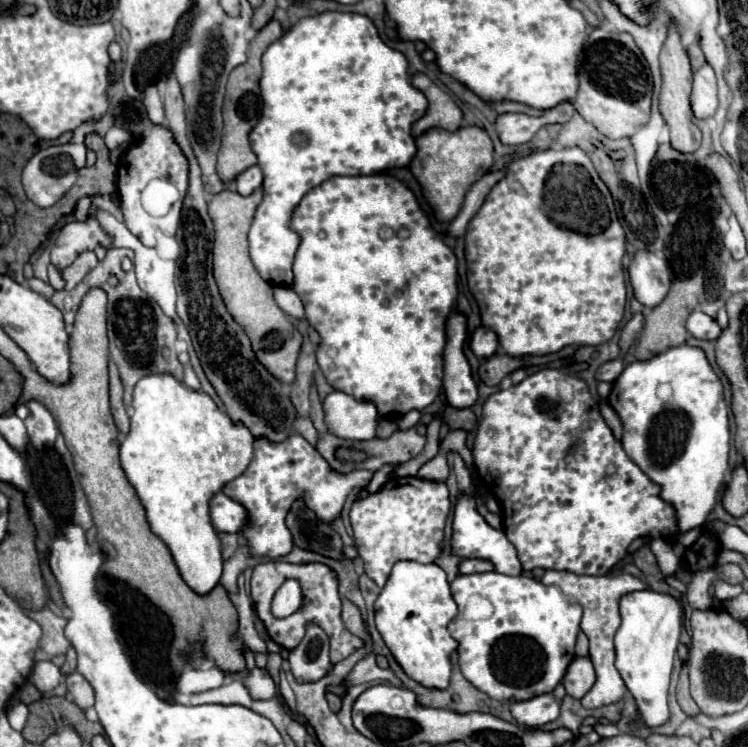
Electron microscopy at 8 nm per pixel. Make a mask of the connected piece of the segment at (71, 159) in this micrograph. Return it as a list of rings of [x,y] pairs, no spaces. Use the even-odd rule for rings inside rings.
[[[66,143],[38,151],[22,171],[22,185],[26,197],[38,207],[52,207],[76,183],[78,169],[82,169],[84,165],[86,165],[86,145]]]

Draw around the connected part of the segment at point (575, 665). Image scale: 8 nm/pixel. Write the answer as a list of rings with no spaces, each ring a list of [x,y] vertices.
[[[576,657],[570,663],[568,673],[564,677],[566,693],[574,699],[582,699],[592,689],[594,683],[596,683],[596,671],[592,661],[588,657]]]

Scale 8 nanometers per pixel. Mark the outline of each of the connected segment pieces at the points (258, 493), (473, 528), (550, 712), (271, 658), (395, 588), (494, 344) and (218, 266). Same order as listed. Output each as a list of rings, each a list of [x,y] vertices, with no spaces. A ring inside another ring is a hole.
[[[292,433],[288,441],[272,443],[266,437],[254,439],[254,457],[248,465],[248,469],[232,479],[228,485],[222,487],[222,493],[230,499],[238,501],[246,513],[248,521],[242,529],[242,535],[248,541],[250,553],[254,557],[270,557],[278,559],[292,551],[294,541],[292,533],[286,527],[286,515],[296,499],[302,499],[308,509],[320,517],[320,521],[336,521],[342,513],[342,505],[346,501],[346,495],[354,487],[364,487],[372,479],[372,471],[356,469],[350,473],[336,473],[324,457],[298,433]]]
[[[460,493],[456,505],[454,505],[454,515],[452,515],[452,553],[459,556],[461,559],[478,558],[488,559],[494,563],[498,573],[506,573],[506,575],[520,575],[524,569],[518,561],[516,555],[516,547],[508,541],[504,531],[498,531],[494,527],[490,527],[486,523],[486,519],[478,513],[476,509],[476,499],[474,495],[466,495]]]
[[[544,693],[528,701],[518,701],[512,705],[512,717],[526,727],[542,727],[560,715],[560,705],[554,695]]]
[[[268,653],[268,663],[266,663],[266,671],[270,669],[272,679],[278,683],[278,673],[282,667],[282,655],[280,653]]]
[[[398,561],[374,603],[376,627],[396,657],[404,667],[408,677],[424,687],[446,689],[450,681],[450,653],[456,651],[456,641],[448,633],[448,623],[458,615],[456,603],[450,593],[450,583],[444,569],[436,563],[416,563]]]
[[[478,327],[478,329],[474,331],[472,339],[470,339],[470,347],[472,347],[472,351],[474,351],[476,357],[488,359],[488,357],[492,357],[492,355],[496,353],[496,349],[498,349],[498,337],[496,337],[496,333],[494,333],[492,329],[488,329],[488,327]]]
[[[224,189],[222,193],[214,195],[208,203],[208,213],[214,221],[214,277],[216,285],[220,289],[220,295],[224,297],[224,305],[228,305],[228,313],[244,325],[244,331],[248,333],[252,341],[252,351],[256,353],[256,359],[282,383],[294,381],[294,369],[296,369],[296,357],[302,345],[302,335],[296,329],[296,325],[284,315],[284,311],[274,301],[274,289],[268,281],[260,277],[260,273],[254,269],[250,257],[248,257],[248,229],[254,217],[256,207],[262,201],[262,189],[256,189],[252,195],[244,197],[236,191]]]

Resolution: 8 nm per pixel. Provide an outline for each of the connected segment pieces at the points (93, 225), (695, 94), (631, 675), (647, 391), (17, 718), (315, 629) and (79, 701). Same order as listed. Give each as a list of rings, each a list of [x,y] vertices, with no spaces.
[[[90,217],[84,223],[80,223],[80,221],[68,223],[66,227],[60,229],[56,241],[58,243],[54,243],[50,257],[52,257],[52,263],[60,269],[66,269],[68,265],[72,265],[72,261],[82,251],[86,251],[86,249],[92,251],[98,243],[102,243],[104,247],[110,247],[108,235],[102,231],[100,223],[94,217]]]
[[[704,65],[698,71],[694,71],[690,101],[692,101],[692,111],[698,119],[714,117],[718,109],[718,97],[716,97],[716,75],[710,65]]]
[[[652,589],[628,593],[620,599],[622,625],[616,633],[616,669],[620,671],[628,691],[634,695],[642,725],[662,725],[668,721],[668,685],[676,647],[682,631],[682,607],[680,601],[668,593],[656,593]]]
[[[682,343],[668,351],[648,359],[626,365],[622,375],[614,381],[608,403],[618,413],[624,433],[622,447],[626,455],[658,485],[662,485],[662,499],[676,509],[680,531],[702,527],[708,513],[728,478],[728,451],[730,451],[730,427],[728,407],[722,395],[722,381],[714,373],[700,347]]]
[[[20,703],[8,711],[8,721],[16,731],[22,731],[22,727],[26,723],[26,715],[28,715],[28,707],[24,703]]]
[[[308,623],[304,639],[288,653],[288,663],[296,683],[320,681],[332,665],[328,657],[328,635],[316,623]]]
[[[70,673],[66,675],[66,689],[68,689],[68,697],[82,709],[92,707],[94,705],[94,689],[90,687],[90,683],[80,675],[80,673]]]

